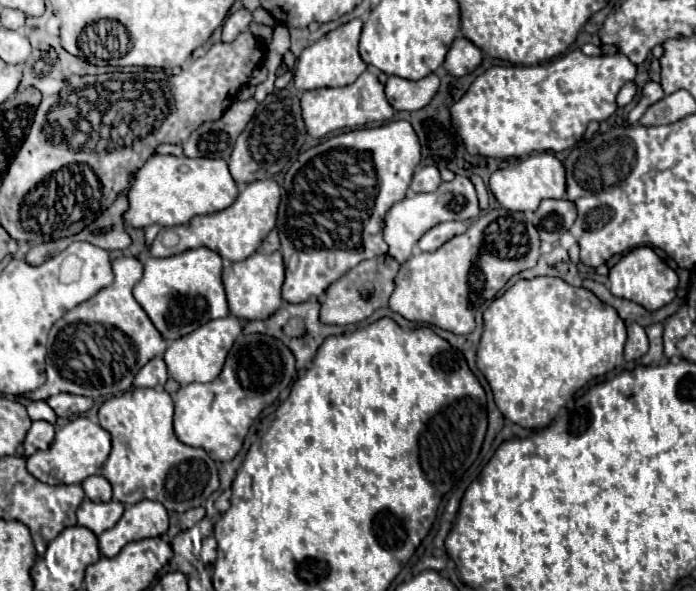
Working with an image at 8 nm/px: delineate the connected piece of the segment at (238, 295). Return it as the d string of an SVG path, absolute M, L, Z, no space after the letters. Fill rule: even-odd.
M253 253L245 261L237 263L225 263L223 269L223 285L229 301L229 311L231 315L239 319L269 319L281 305L281 285L283 285L283 259L281 253Z

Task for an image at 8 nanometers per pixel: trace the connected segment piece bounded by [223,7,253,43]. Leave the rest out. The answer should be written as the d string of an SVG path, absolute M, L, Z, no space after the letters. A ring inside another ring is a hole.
M237 9L235 13L231 13L227 19L225 19L225 23L223 23L223 41L225 43L229 43L229 41L233 41L239 33L243 33L247 27L249 27L249 23L253 21L253 17L251 17L251 13L247 11L247 9Z

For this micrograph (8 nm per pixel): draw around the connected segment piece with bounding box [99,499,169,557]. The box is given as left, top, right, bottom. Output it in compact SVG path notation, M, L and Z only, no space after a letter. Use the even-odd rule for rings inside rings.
M139 501L137 505L129 505L123 513L123 517L119 519L119 523L113 529L107 529L103 535L99 535L99 551L105 557L115 557L127 543L131 541L139 541L139 539L147 539L147 537L157 537L167 533L169 527L169 517L165 507L159 501Z

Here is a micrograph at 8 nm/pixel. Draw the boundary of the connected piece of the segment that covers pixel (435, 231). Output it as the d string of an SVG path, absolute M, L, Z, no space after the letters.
M447 221L447 223L439 223L433 229L429 229L421 241L419 241L419 249L421 251L435 251L439 249L443 243L447 243L451 237L461 235L467 231L467 225L463 221Z

